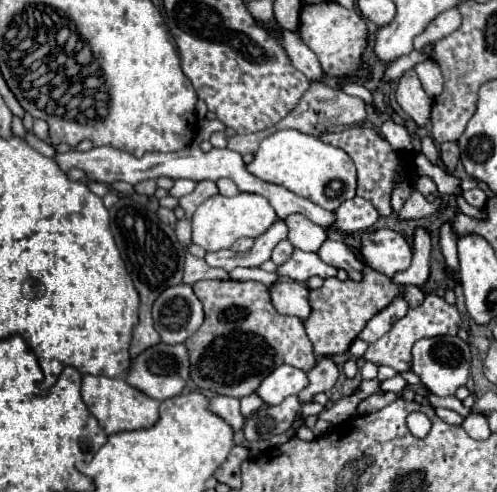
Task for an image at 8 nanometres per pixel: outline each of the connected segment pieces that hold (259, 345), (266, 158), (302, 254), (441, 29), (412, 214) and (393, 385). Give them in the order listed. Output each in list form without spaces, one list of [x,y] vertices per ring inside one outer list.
[[[198,281],[194,293],[204,305],[206,319],[202,327],[186,339],[190,353],[190,377],[200,391],[214,391],[230,397],[246,397],[274,369],[288,363],[302,371],[316,365],[312,343],[302,321],[280,315],[272,301],[268,285],[258,281]]]
[[[284,129],[266,137],[246,169],[258,179],[282,185],[298,197],[310,199],[326,211],[338,209],[342,201],[356,195],[356,169],[348,153],[296,129]]]
[[[294,249],[290,261],[286,261],[284,265],[278,267],[278,275],[304,283],[304,281],[308,281],[314,275],[318,275],[322,279],[336,277],[338,275],[338,269],[332,267],[332,265],[326,265],[318,257],[318,253],[306,253],[306,251]]]
[[[456,7],[440,13],[434,21],[430,21],[430,25],[418,37],[414,37],[414,49],[422,49],[424,45],[430,45],[430,43],[446,37],[448,33],[456,31],[460,27],[460,23],[462,23],[462,17]]]
[[[414,191],[410,195],[410,199],[404,203],[402,211],[400,211],[400,219],[420,219],[420,217],[428,217],[434,211],[438,211],[444,205],[442,197],[436,197],[434,203],[426,201],[424,195],[420,191]]]
[[[396,375],[396,377],[392,377],[392,379],[386,379],[386,381],[382,381],[382,385],[380,385],[380,389],[382,391],[392,391],[392,393],[400,393],[402,389],[404,389],[404,385],[406,385],[406,381],[400,377],[400,375]]]

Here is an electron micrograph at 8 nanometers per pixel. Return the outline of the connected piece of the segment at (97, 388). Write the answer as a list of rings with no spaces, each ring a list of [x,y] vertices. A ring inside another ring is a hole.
[[[84,375],[82,377],[82,401],[90,409],[90,413],[98,419],[98,423],[104,427],[108,435],[120,433],[120,431],[134,431],[134,429],[146,429],[152,427],[158,421],[158,407],[160,401],[144,395],[142,391],[134,389],[126,383],[124,377],[110,379],[104,375]]]

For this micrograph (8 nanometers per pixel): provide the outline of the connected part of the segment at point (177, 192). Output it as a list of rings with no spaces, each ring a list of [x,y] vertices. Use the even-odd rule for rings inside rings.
[[[178,179],[178,181],[174,183],[174,187],[170,189],[170,195],[174,195],[174,197],[184,197],[184,195],[192,193],[196,185],[198,185],[196,181],[186,181],[186,179]]]

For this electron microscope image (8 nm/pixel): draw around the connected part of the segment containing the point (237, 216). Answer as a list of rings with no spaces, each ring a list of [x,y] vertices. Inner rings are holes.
[[[238,193],[234,197],[214,195],[206,199],[192,215],[192,243],[204,247],[206,251],[230,249],[232,243],[240,237],[260,237],[276,219],[278,215],[270,207],[270,203],[256,193]]]

